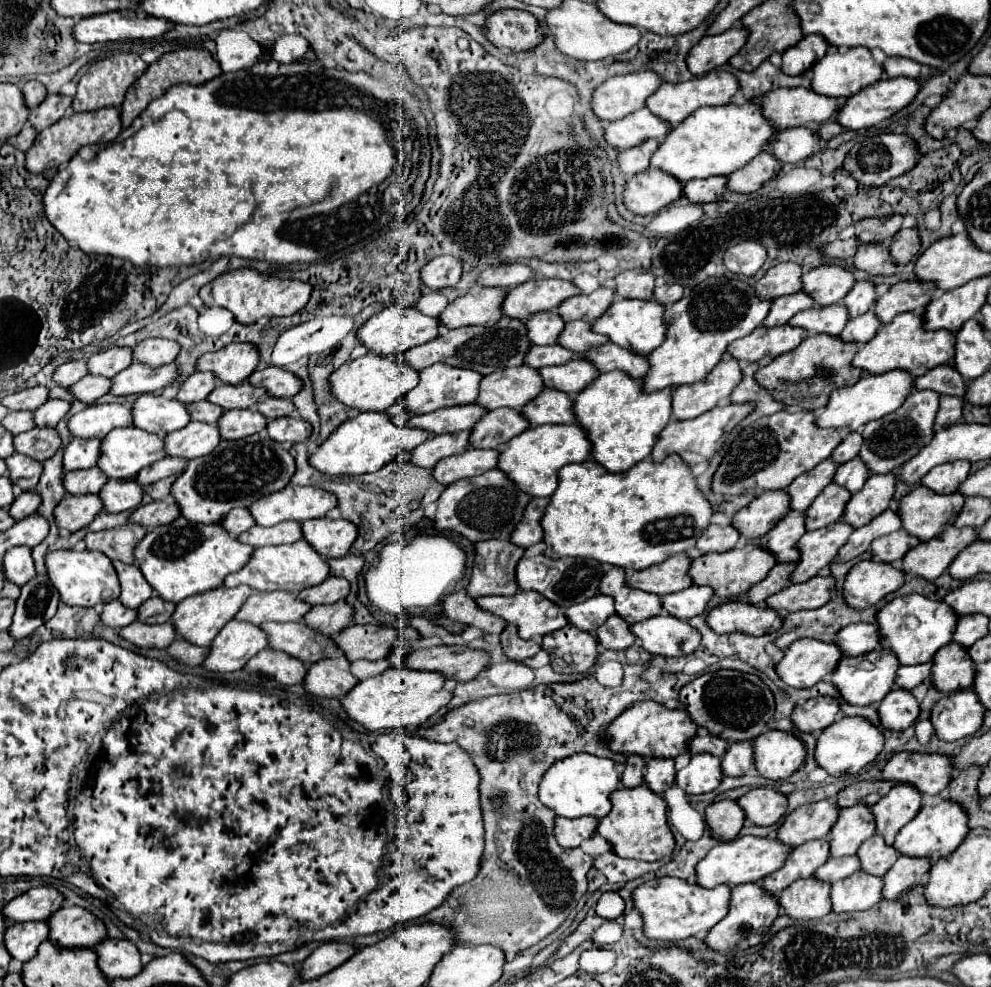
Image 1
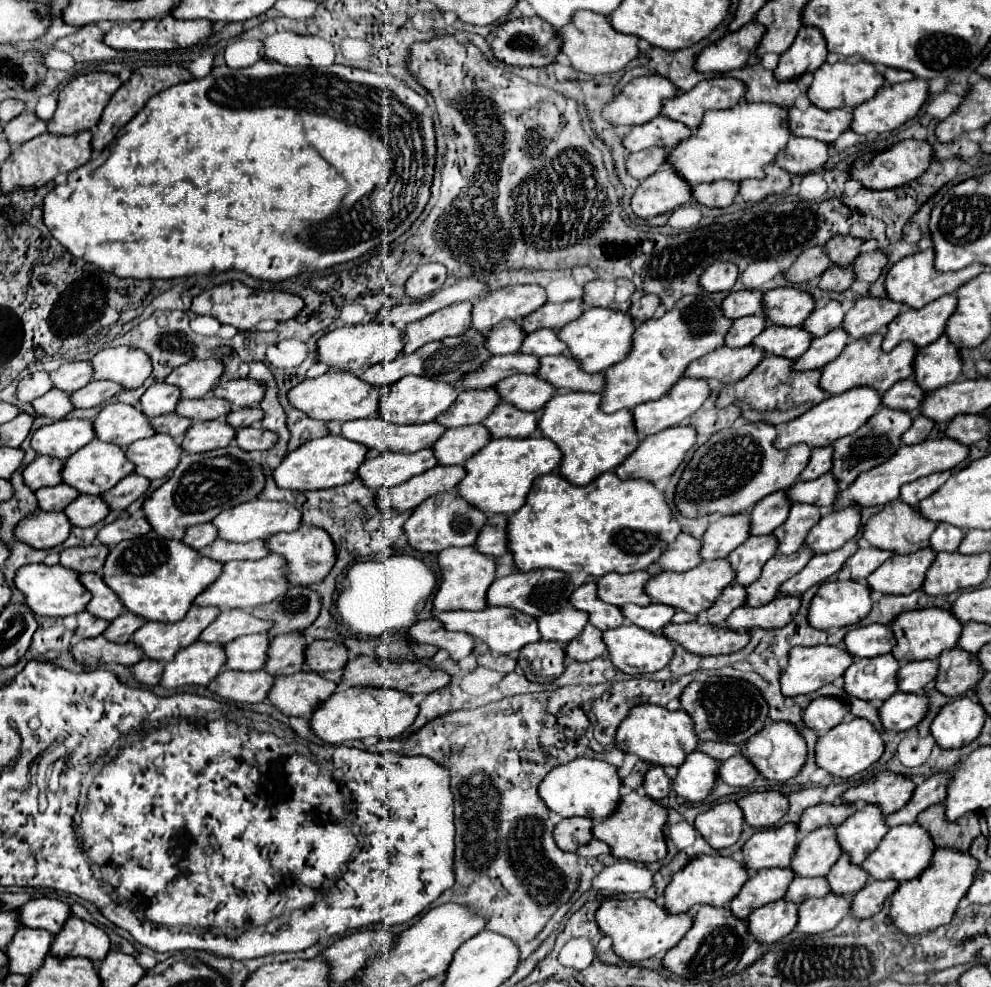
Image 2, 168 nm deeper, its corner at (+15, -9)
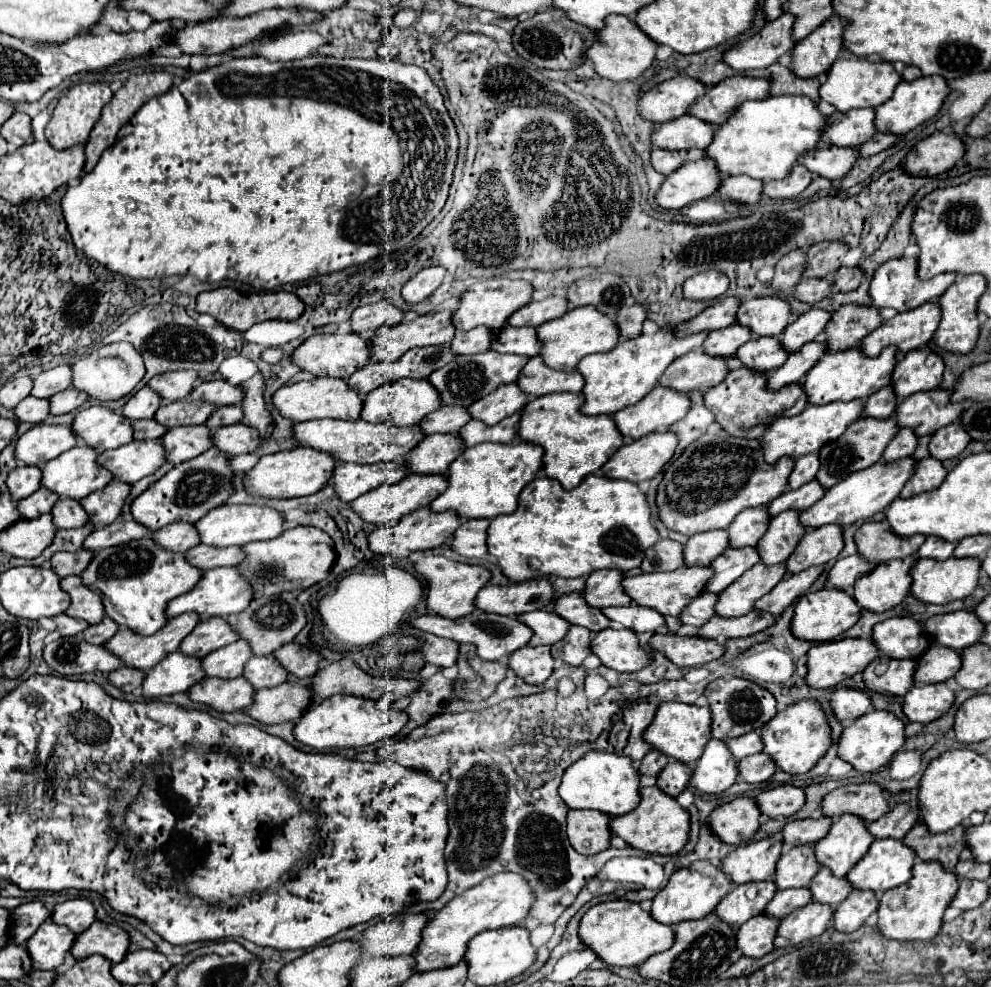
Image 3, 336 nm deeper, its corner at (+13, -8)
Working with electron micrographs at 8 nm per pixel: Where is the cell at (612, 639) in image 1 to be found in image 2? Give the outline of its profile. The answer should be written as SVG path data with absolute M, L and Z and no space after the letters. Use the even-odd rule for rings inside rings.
M586 625L584 631L580 631L566 647L564 653L568 659L574 661L592 661L596 657L602 657L606 653L604 641L602 641L602 631L596 631L596 627Z

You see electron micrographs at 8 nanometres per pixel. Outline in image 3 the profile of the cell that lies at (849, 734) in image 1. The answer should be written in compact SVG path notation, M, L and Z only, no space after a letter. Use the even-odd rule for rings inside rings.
M870 710L842 730L838 740L838 758L852 764L856 772L876 772L878 768L890 762L890 758L902 748L902 744L904 744L904 722L890 712Z

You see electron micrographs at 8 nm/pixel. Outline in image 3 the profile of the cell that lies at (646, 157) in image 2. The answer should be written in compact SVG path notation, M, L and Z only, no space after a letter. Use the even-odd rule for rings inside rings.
M654 148L650 152L650 158L652 158L652 166L654 170L658 170L660 174L670 174L674 172L676 168L680 168L684 164L684 158L686 158L686 152L684 150L662 150L662 148Z

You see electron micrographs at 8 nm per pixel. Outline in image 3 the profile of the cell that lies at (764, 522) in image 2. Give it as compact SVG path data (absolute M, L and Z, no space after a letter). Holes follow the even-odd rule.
M756 506L754 510L742 510L742 514L738 514L728 528L730 546L732 548L756 546L758 540L766 534L768 524L770 524L770 514L766 506Z

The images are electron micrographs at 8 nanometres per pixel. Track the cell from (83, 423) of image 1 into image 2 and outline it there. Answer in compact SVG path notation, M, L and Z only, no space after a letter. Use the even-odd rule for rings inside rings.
M60 419L50 425L44 425L32 433L30 447L38 455L48 455L56 459L66 459L76 453L80 447L90 443L96 435L92 435L92 421L88 419Z

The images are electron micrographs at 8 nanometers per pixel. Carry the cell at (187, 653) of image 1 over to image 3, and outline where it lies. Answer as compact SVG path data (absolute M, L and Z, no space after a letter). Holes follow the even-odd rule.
M128 666L118 668L118 670L110 672L110 676L108 676L108 680L114 686L122 688L124 692L138 692L138 688L142 686L142 678L146 678L146 672L142 672L142 670L130 670Z

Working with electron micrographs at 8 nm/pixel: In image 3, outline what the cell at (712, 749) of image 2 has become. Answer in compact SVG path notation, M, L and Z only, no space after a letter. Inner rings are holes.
M750 732L750 734L744 734L744 736L732 738L730 742L726 742L726 746L730 748L730 752L736 760L742 760L746 756L762 752L762 740L760 740L758 732Z

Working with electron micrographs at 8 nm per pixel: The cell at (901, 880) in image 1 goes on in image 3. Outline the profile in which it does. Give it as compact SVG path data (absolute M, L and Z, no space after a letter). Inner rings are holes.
M852 890L850 896L834 910L834 928L840 932L858 930L872 912L878 910L878 896L870 890Z

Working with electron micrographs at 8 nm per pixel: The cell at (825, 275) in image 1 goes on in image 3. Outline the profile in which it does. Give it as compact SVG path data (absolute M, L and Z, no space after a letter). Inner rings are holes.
M764 296L742 302L736 322L748 326L754 336L780 336L790 320L790 302L780 296Z

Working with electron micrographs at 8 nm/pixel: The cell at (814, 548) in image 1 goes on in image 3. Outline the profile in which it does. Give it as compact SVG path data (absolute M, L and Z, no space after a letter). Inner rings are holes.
M784 562L766 566L758 564L746 570L738 582L730 584L716 604L716 614L720 616L744 616L754 608L754 602L766 596L782 578L786 576Z

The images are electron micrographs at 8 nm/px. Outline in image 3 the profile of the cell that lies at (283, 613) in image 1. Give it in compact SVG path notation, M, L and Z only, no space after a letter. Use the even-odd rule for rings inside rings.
M204 616L200 624L182 640L180 652L194 654L194 656L208 656L210 652L236 642L238 636L234 634L234 628L226 622L226 618L220 616Z

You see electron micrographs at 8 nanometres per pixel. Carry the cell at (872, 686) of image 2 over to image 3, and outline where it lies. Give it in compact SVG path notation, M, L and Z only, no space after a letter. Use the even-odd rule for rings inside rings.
M888 656L874 658L862 672L870 692L882 696L904 696L912 686L916 660L896 660Z

